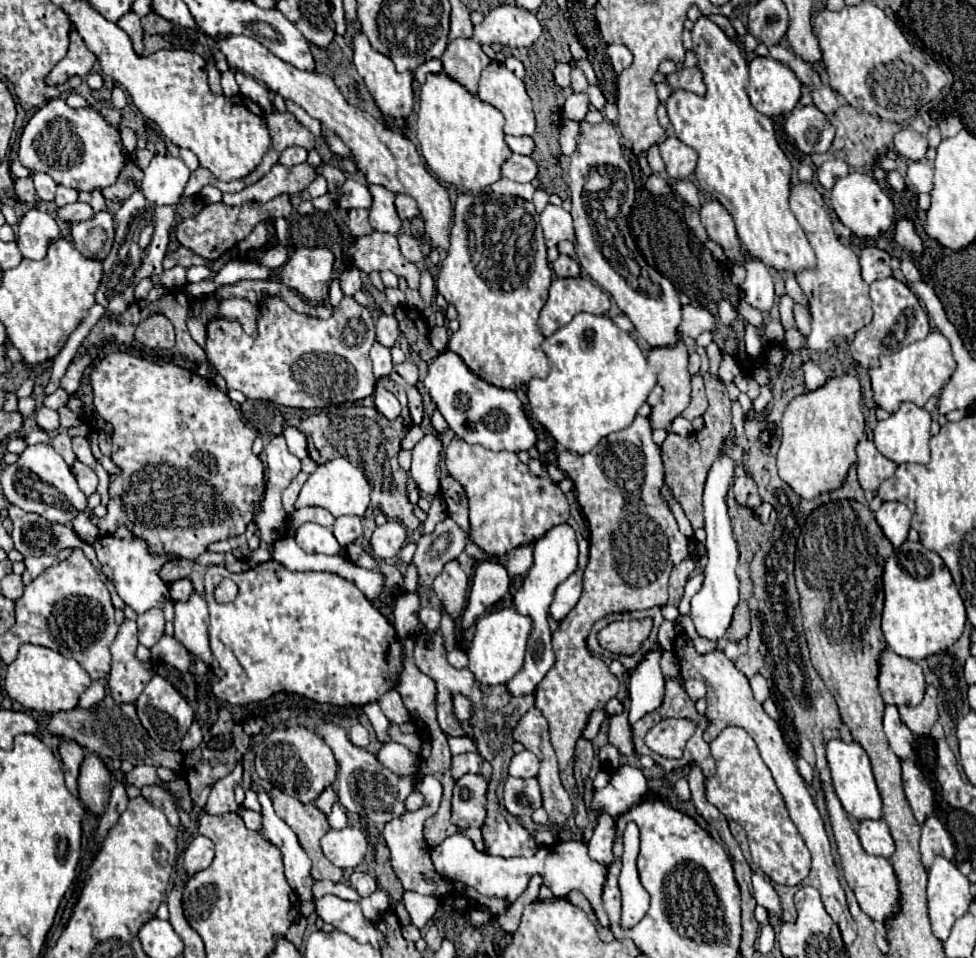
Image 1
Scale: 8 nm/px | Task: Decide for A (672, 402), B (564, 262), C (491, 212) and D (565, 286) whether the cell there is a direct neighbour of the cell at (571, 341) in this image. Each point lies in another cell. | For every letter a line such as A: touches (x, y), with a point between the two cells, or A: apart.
A: touches (652, 368)
B: apart
C: touches (549, 369)
D: touches (573, 317)

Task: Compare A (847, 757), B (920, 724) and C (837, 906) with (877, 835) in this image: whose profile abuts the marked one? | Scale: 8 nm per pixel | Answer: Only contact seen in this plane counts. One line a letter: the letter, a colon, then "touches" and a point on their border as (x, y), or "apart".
A: touches (870, 819)
B: apart
C: apart

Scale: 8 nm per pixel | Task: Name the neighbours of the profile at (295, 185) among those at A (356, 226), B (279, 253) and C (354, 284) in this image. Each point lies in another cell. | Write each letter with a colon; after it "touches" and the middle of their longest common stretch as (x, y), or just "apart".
A: apart
B: apart
C: apart

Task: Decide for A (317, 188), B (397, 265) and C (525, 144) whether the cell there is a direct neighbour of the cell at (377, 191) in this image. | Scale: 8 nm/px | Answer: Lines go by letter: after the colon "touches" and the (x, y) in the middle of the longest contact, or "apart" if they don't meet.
A: apart
B: touches (385, 232)
C: apart

